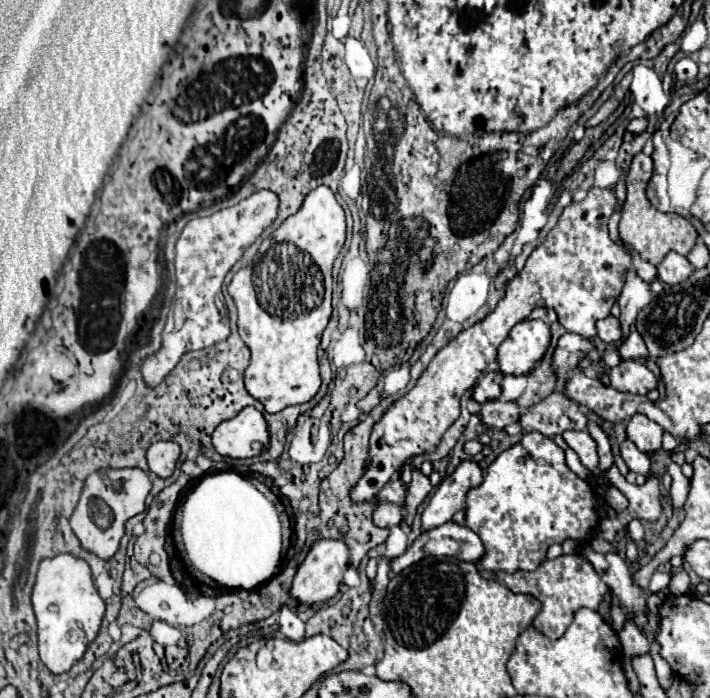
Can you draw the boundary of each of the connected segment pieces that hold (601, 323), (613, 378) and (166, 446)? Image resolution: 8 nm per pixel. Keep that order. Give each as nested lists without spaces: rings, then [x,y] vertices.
[[[612,314],[606,316],[606,318],[602,318],[602,320],[598,320],[598,322],[596,322],[596,328],[598,328],[598,336],[600,336],[606,344],[616,342],[616,340],[622,338],[620,322],[618,322],[618,318],[612,316]]]
[[[622,360],[610,370],[610,386],[620,392],[648,394],[658,386],[656,376],[636,360]]]
[[[172,440],[168,442],[154,442],[150,448],[148,448],[148,466],[150,470],[160,476],[160,478],[168,478],[174,468],[176,468],[176,462],[180,458],[180,446]]]

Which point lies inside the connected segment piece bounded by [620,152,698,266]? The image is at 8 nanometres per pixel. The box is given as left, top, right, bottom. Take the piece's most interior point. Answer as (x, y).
(652, 234)

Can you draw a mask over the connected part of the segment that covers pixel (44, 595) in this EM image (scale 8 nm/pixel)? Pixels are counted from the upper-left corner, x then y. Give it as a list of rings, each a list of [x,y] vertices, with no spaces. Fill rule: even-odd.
[[[72,554],[44,558],[36,574],[32,606],[38,620],[40,660],[54,674],[68,672],[72,664],[84,656],[88,644],[96,638],[104,616],[104,600],[92,582],[88,562]]]

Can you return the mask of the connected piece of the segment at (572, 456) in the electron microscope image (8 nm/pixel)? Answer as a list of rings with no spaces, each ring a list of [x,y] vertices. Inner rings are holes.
[[[566,448],[564,452],[566,452],[566,464],[568,464],[568,468],[570,468],[570,470],[574,470],[576,474],[580,474],[580,478],[588,478],[588,476],[590,476],[590,472],[588,472],[588,468],[586,468],[586,466],[582,466],[582,462],[580,462],[578,454],[576,454],[572,448]]]

